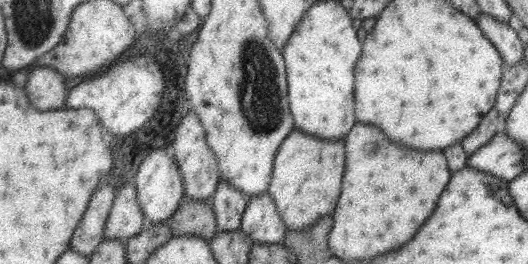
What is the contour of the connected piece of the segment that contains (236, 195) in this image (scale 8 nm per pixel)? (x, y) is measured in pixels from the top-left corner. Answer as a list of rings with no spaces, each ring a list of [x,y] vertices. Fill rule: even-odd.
[[[221,179],[211,198],[219,228],[230,232],[242,227],[242,217],[248,204],[245,192]]]

